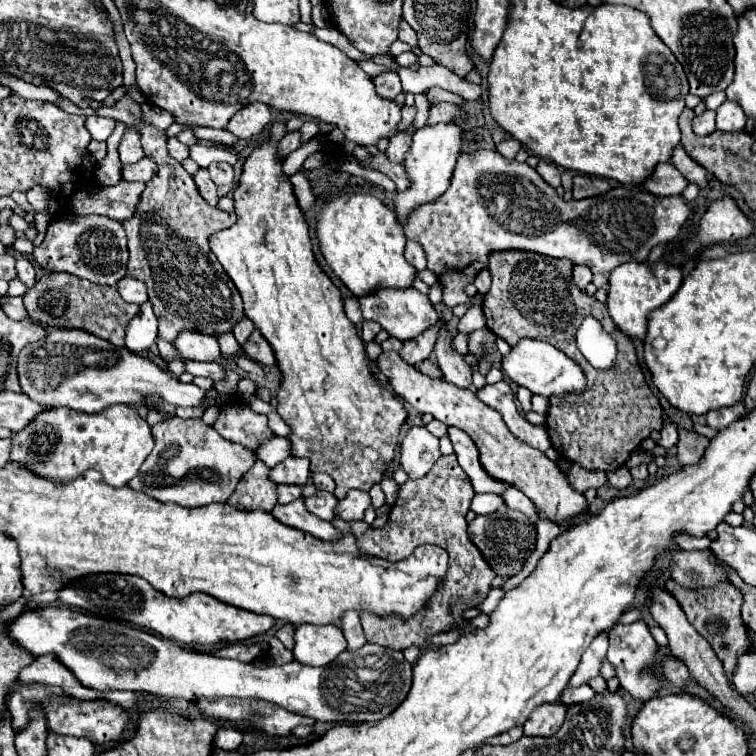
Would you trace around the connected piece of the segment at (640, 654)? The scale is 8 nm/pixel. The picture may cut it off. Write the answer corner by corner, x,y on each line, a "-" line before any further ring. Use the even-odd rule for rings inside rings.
635,621
631,625
617,623
617,627
613,627
607,635
609,635
607,661
613,665
621,687
625,691
629,691
639,701
647,701
649,697
653,697
657,693
657,689
659,689
659,683
653,679
653,673
651,673
651,665
655,661
653,655
657,651
657,643
651,637
645,621
-
645,667
647,667
647,671
643,671

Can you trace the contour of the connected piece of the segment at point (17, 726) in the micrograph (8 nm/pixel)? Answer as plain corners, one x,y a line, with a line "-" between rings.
27,683
19,691
15,691
7,701
9,713
11,713
11,727
15,733
21,733
29,725
29,713
35,709
41,709
47,715
47,731
57,735
71,735
89,739
93,745
107,745
107,743
119,743
121,735
127,731
129,713
119,707
117,703
95,699
95,701
81,701
71,695
57,695
51,691
45,683

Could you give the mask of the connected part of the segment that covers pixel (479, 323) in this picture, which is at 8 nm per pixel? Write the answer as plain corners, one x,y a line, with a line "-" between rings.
474,306
467,310
460,319
457,332
470,333
486,326
486,318
481,307

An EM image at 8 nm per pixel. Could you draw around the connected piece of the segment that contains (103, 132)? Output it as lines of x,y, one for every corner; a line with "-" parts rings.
91,115
85,121
85,127
87,127
87,131
91,133
91,137
95,141
107,141
111,137
115,125
117,125
115,119
111,119
111,117
99,117
99,115

